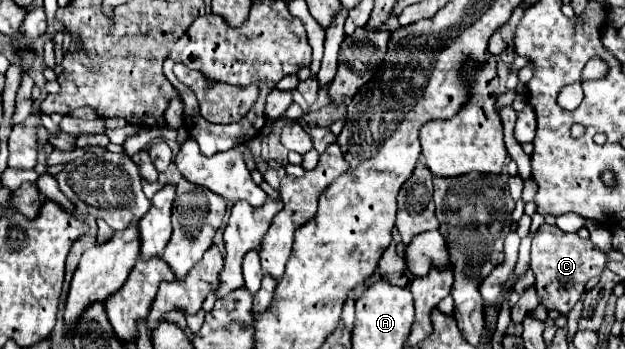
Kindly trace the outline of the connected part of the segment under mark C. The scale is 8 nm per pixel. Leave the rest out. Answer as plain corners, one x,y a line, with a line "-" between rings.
541,225
535,231
531,245
531,271
535,273
535,291
541,305
559,313
569,313
571,307
585,295
587,283
601,277
607,257
593,247
589,239
581,239
577,233
565,233
557,225

